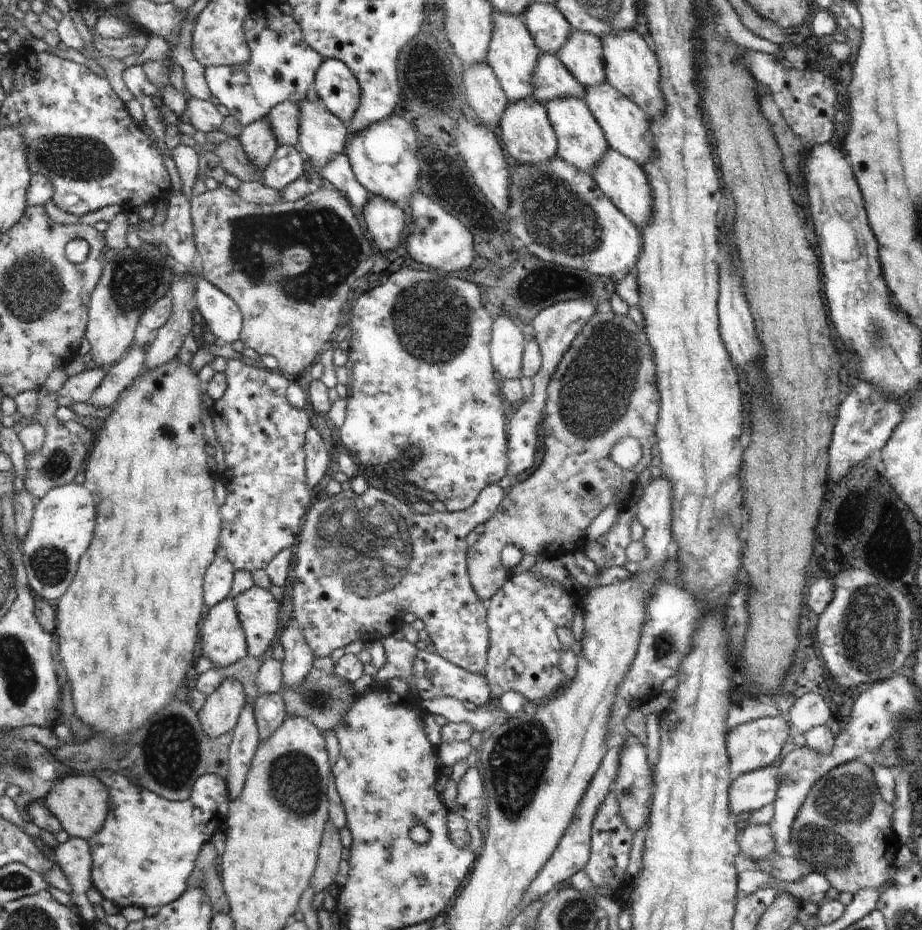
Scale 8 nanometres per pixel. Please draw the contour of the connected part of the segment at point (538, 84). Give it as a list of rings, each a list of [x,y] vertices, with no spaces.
[[[540,53],[531,78],[535,100],[542,103],[556,97],[576,97],[583,100],[585,88],[560,62],[556,55]]]

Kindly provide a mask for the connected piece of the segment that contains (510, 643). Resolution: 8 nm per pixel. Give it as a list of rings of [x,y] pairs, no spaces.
[[[530,573],[511,574],[486,603],[490,646],[483,673],[495,702],[504,692],[514,690],[524,696],[526,703],[532,701],[539,705],[568,682],[568,677],[559,668],[562,645],[556,636],[556,628],[571,628],[572,604],[580,604],[580,598],[549,578],[551,581],[553,584],[546,584]]]

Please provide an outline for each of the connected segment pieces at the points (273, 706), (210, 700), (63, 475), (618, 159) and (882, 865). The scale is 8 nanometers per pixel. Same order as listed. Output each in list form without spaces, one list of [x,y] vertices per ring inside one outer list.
[[[279,693],[259,695],[253,707],[259,738],[268,738],[288,717],[286,705]]]
[[[224,677],[197,712],[202,730],[212,738],[229,733],[236,726],[239,714],[245,706],[242,683],[235,677]]]
[[[54,416],[44,422],[44,427],[45,439],[42,446],[36,452],[25,453],[25,489],[38,500],[53,488],[74,481],[75,475],[84,469],[92,444],[90,429],[76,420],[64,422]]]
[[[612,148],[606,149],[601,161],[593,166],[591,177],[598,188],[613,202],[626,218],[638,228],[645,225],[652,216],[652,191],[644,171],[633,160]]]
[[[854,760],[837,766],[823,774],[822,778],[809,788],[794,819],[789,838],[795,850],[794,858],[800,861],[808,872],[823,874],[830,886],[840,893],[856,894],[866,887],[880,890],[889,880],[889,868],[894,866],[893,861],[901,845],[891,823],[892,813],[893,806],[882,798],[867,760]]]

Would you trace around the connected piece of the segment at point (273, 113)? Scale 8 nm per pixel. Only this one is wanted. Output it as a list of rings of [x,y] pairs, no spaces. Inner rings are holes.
[[[284,101],[277,104],[265,116],[276,142],[280,145],[299,146],[299,106],[295,102]]]

